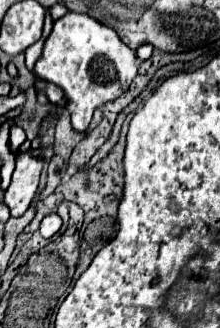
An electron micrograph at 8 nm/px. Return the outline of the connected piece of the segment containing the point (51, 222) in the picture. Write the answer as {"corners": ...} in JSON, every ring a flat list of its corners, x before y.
{"corners":[[50,213,50,215,46,215,46,217,42,219,42,223,40,223,40,235,46,237,46,239,50,239,50,237,54,237,54,235,60,231,60,227,62,227,60,215,58,215,58,213]]}

